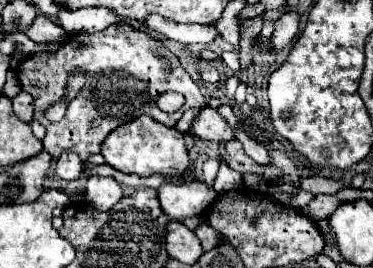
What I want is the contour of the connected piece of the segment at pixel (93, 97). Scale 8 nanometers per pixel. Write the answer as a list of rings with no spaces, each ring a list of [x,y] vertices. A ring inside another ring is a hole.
[[[115,23],[99,33],[73,33],[63,45],[59,45],[57,51],[39,51],[23,59],[19,63],[17,77],[23,91],[33,95],[35,119],[47,129],[43,147],[55,159],[59,159],[59,155],[65,151],[73,151],[81,157],[81,161],[87,161],[91,155],[99,153],[101,143],[115,127],[135,117],[149,115],[155,121],[173,127],[175,121],[179,121],[187,109],[205,107],[205,97],[201,95],[199,85],[181,67],[177,55],[165,49],[161,41],[149,37],[145,31],[133,29],[129,23]],[[163,57],[167,57],[171,65],[175,65],[171,75],[165,73]],[[71,69],[85,69],[89,79],[81,93],[67,105],[63,121],[49,123],[43,117],[43,109],[63,97],[67,73]],[[169,89],[179,91],[185,97],[185,105],[175,113],[163,113],[155,105],[155,99]]]

